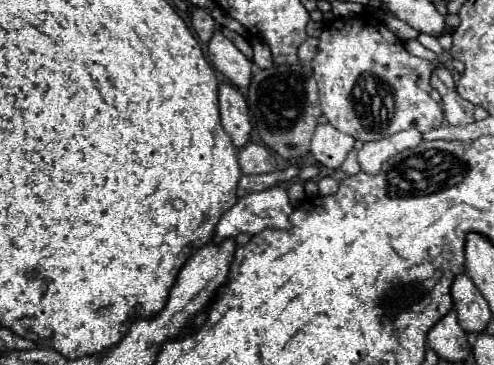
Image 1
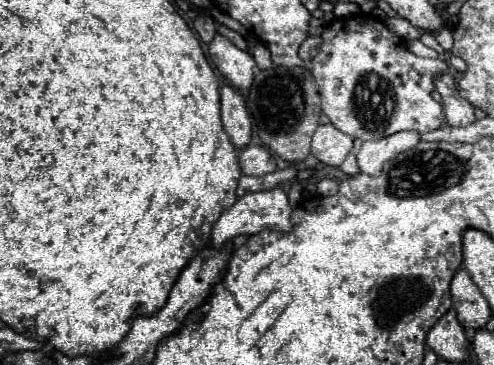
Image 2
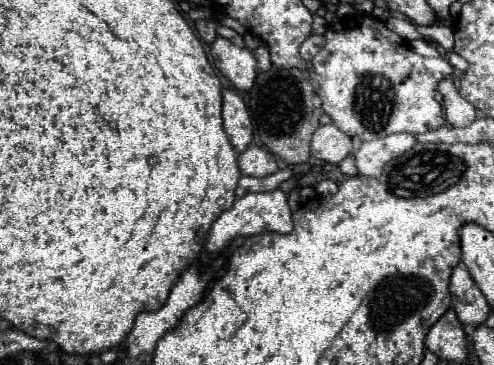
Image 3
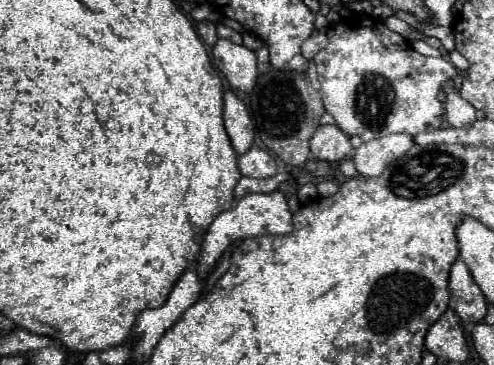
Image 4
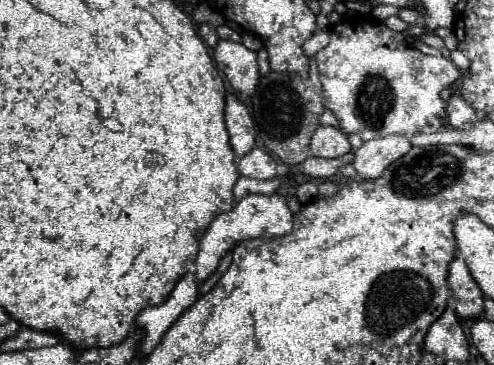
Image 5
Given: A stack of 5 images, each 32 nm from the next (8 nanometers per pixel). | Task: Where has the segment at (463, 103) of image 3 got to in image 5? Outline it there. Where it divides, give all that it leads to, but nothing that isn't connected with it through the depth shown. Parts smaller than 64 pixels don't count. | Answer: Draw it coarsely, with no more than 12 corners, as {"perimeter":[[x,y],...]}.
{"perimeter":[[450,96],[446,104],[452,128],[476,122],[476,110],[462,98]]}

